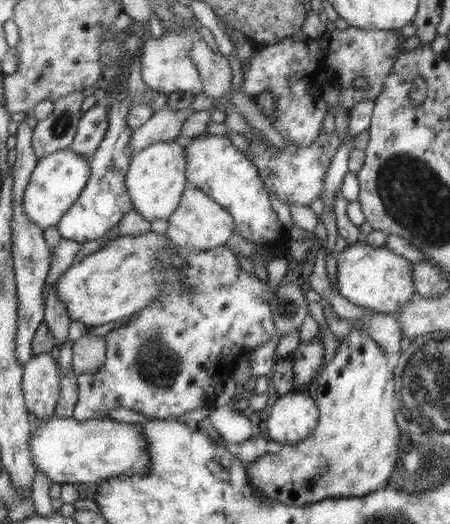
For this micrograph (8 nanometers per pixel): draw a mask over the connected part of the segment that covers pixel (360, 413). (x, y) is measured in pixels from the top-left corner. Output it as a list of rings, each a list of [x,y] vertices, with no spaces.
[[[354,324],[348,336],[339,342],[335,357],[330,363],[323,365],[321,376],[317,380],[315,402],[320,412],[317,426],[306,439],[297,444],[283,445],[277,454],[265,453],[247,463],[246,471],[251,479],[251,485],[260,490],[265,498],[301,507],[327,498],[363,496],[385,488],[401,454],[401,429],[395,422],[395,398],[399,394],[403,360],[407,360],[407,356],[411,356],[411,352],[401,352],[396,368],[391,370],[387,365],[387,354]]]

